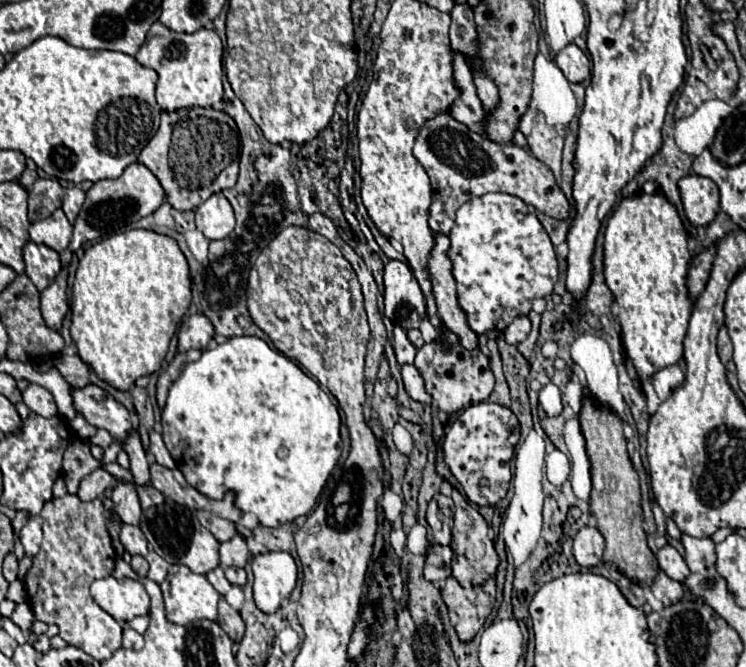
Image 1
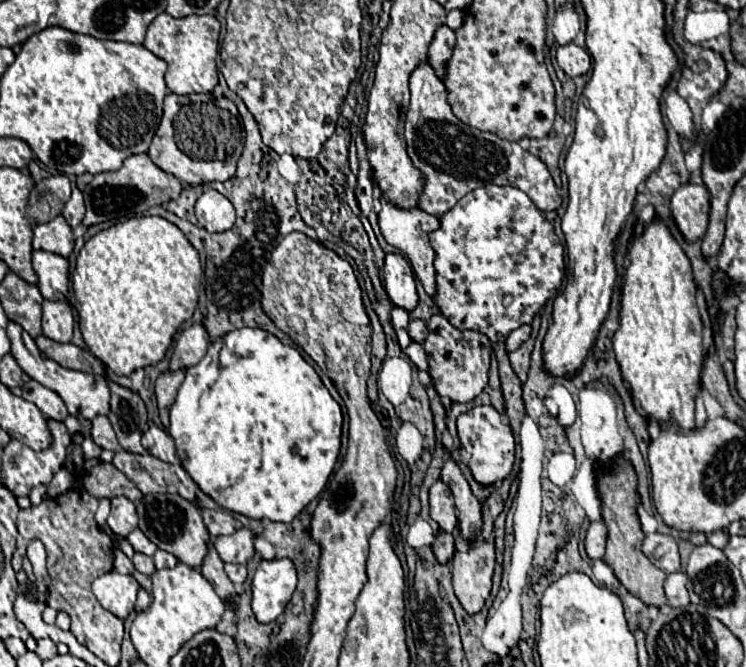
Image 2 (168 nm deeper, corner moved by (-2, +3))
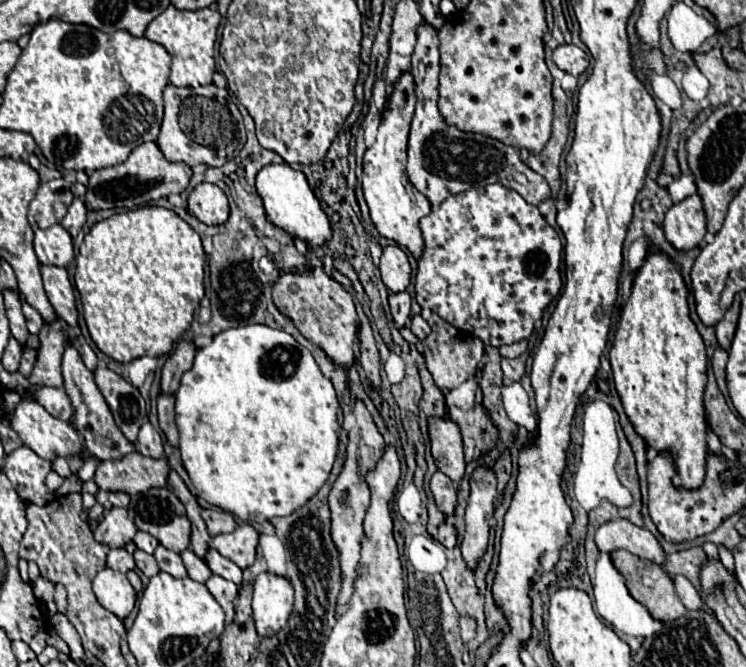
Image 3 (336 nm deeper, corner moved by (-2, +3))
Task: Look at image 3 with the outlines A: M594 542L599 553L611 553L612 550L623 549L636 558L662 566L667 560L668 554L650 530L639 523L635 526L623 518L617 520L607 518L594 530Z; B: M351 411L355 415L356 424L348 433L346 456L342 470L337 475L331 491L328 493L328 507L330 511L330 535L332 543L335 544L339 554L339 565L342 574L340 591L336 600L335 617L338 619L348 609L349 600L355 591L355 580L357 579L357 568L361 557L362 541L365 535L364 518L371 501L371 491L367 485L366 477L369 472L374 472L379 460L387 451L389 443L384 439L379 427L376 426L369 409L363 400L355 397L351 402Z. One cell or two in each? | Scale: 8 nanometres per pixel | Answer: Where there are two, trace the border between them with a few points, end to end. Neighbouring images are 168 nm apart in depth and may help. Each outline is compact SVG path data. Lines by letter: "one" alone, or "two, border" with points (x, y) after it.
A: one
B: one

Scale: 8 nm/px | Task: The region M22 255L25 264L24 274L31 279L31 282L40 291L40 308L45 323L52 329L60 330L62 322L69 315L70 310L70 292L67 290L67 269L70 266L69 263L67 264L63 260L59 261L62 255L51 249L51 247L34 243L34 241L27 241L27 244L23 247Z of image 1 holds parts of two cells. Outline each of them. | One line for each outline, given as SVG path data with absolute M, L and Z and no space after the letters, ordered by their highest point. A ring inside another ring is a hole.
M27 241L23 247L24 274L31 279L38 291L44 289L57 278L57 274L61 272L64 263L62 255L57 253L51 247Z
M64 262L57 278L44 291L40 291L40 308L43 319L49 327L55 330L60 330L64 318L69 315L70 292L67 290L67 269L69 266L69 263Z

